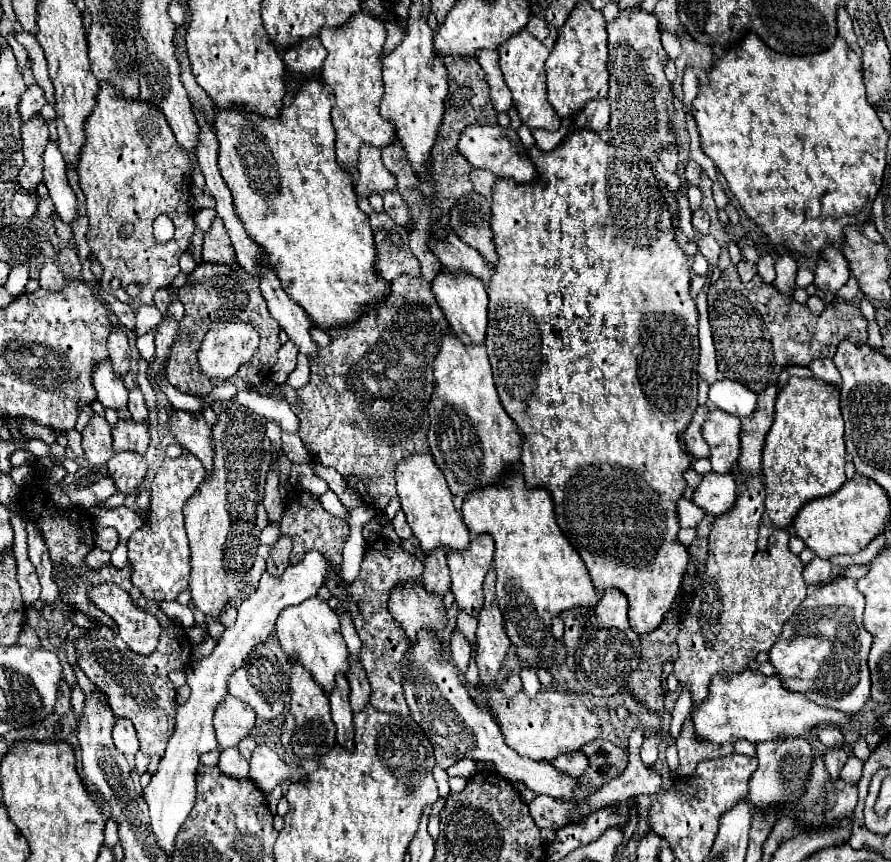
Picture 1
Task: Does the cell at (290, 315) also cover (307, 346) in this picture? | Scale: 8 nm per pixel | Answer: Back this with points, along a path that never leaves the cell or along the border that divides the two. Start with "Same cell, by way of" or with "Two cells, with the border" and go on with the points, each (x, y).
Same cell, by way of (295, 332)

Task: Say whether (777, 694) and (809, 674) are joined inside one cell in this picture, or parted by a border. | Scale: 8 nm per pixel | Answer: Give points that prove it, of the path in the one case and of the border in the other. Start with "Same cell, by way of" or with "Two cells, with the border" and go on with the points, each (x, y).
Two cells, with the border (776, 675), (780, 676), (786, 688), (796, 692), (803, 692), (805, 697), (808, 697), (812, 702), (831, 708)

